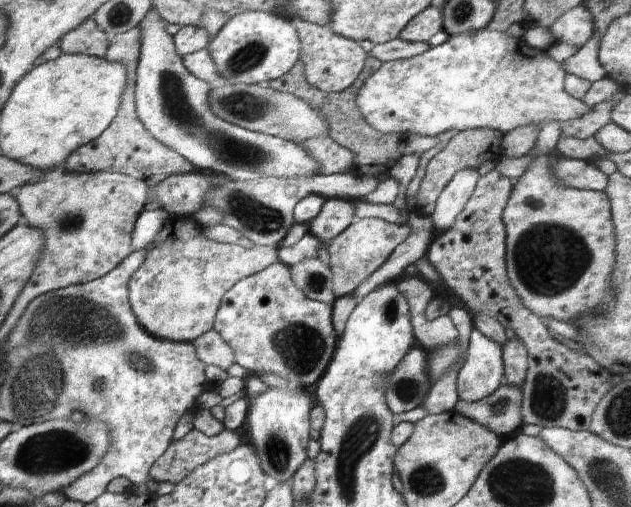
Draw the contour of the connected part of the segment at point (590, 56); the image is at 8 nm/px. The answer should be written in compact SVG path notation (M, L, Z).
M594 25L594 34L585 45L582 45L571 57L560 63L561 69L567 74L586 79L591 83L605 77L606 71L598 60L598 33Z

